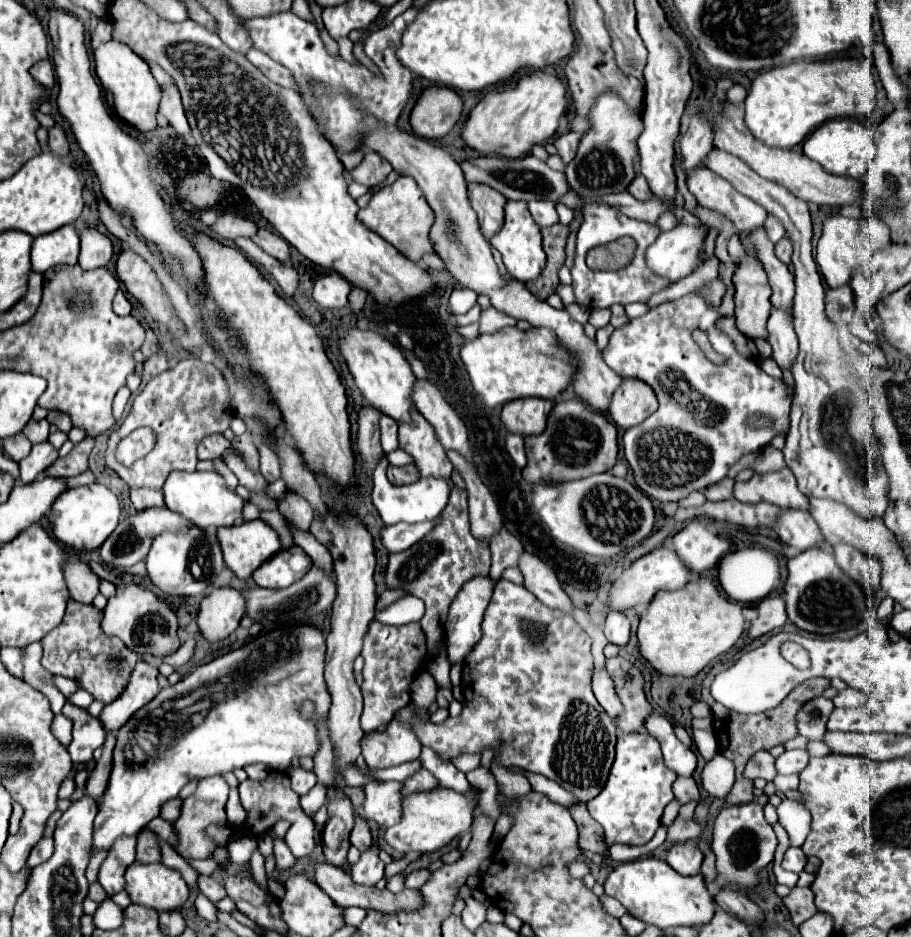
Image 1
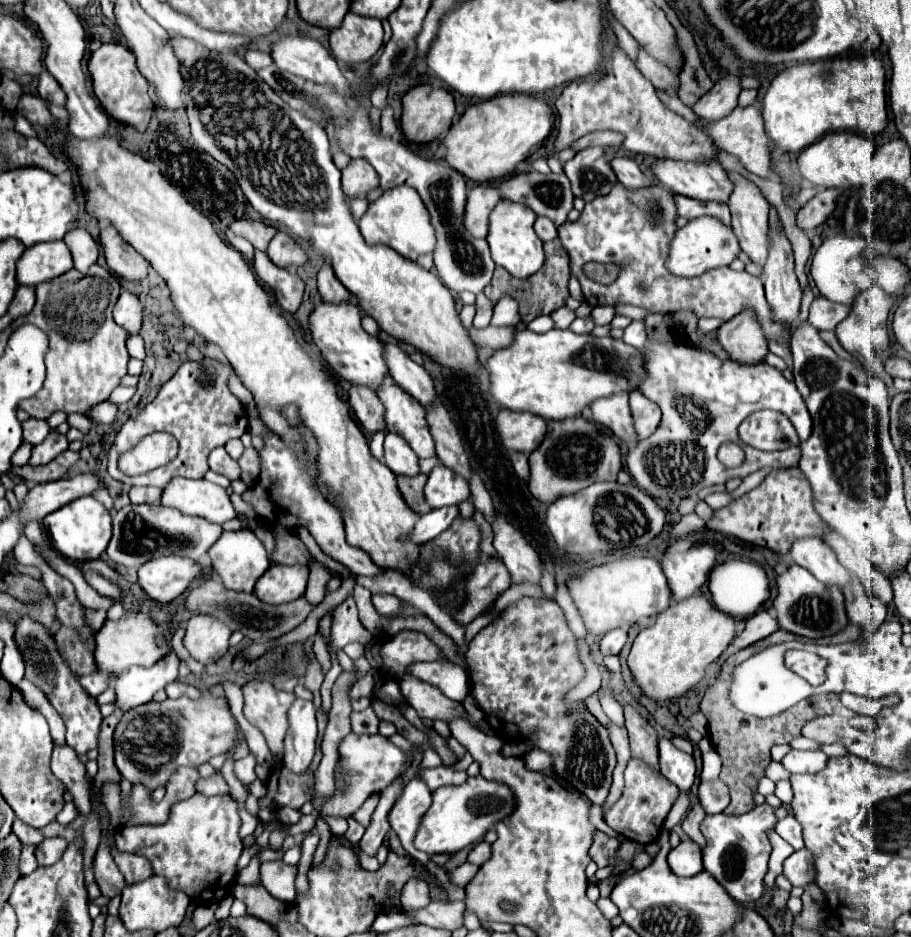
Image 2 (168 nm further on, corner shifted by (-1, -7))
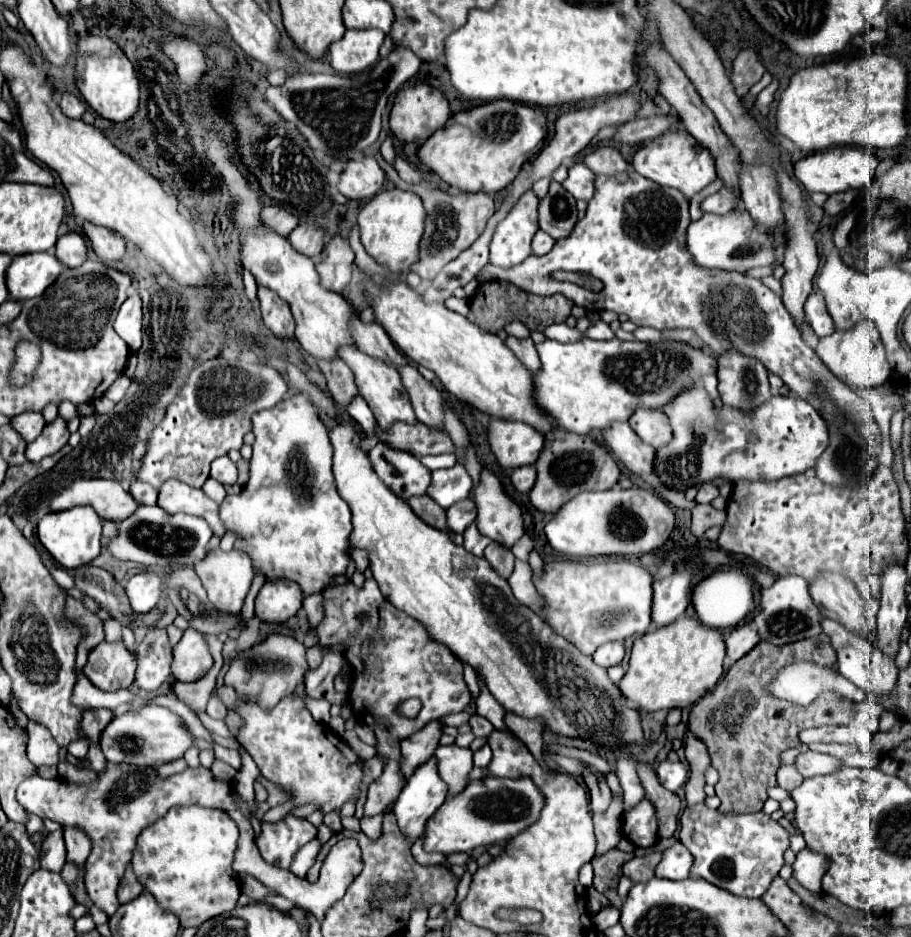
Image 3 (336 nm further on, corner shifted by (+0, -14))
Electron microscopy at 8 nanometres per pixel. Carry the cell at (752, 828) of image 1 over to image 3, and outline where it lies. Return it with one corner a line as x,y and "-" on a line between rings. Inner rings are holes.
705,802
683,810
679,840
693,854
691,876
745,898
761,898
767,892
783,868
783,854
789,848
789,832
771,816
763,812
723,814
707,808

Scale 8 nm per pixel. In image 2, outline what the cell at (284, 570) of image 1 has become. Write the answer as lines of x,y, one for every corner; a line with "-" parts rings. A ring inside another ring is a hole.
270,565
256,581
254,593
264,603
288,603
304,595
308,585
308,565

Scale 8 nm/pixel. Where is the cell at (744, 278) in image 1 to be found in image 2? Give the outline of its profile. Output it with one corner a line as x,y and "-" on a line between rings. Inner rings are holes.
744,307
738,315
726,321
718,329
718,341
730,357
742,365
764,361
768,353
764,331
752,307

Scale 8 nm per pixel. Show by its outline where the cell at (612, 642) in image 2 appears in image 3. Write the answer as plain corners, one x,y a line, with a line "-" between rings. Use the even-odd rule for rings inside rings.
607,642
603,646
599,646
593,654
593,660
603,666
603,668
609,668
609,666
617,666
625,656
625,648
621,642

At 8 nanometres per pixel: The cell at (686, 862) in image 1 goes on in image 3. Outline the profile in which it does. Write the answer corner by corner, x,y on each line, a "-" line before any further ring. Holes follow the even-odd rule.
677,842
675,846
663,852
663,858
655,868
655,876
665,878
665,880
685,880
689,878
691,864
693,864
693,858
689,850
681,846
681,842

